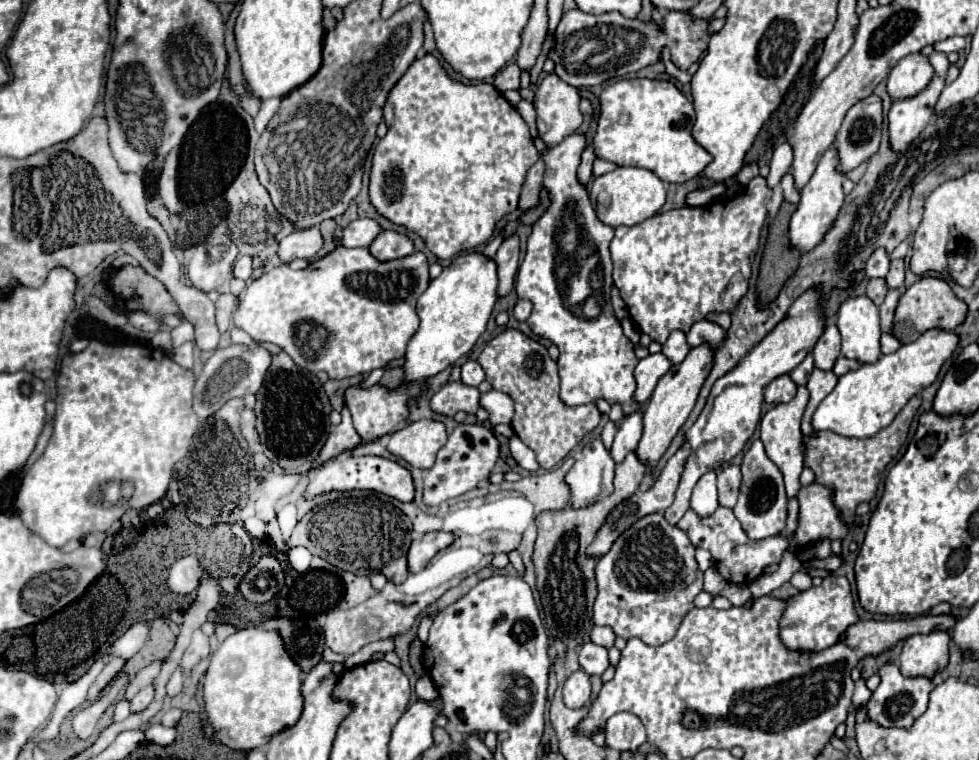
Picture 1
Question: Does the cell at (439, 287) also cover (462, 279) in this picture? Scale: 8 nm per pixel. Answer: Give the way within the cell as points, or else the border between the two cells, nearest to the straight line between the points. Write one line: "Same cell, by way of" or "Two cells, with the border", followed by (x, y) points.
Same cell, by way of (450, 280)

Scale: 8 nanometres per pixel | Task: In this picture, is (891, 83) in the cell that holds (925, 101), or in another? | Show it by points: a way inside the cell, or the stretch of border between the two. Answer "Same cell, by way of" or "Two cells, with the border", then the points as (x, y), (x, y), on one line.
Two cells, with the border (894, 102), (914, 98), (920, 92), (926, 91), (926, 88), (929, 88), (929, 85), (933, 83), (937, 72), (934, 70), (929, 56)

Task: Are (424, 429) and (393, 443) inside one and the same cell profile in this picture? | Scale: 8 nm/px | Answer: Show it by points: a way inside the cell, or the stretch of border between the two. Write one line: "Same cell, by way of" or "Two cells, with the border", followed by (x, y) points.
Same cell, by way of (409, 440)

